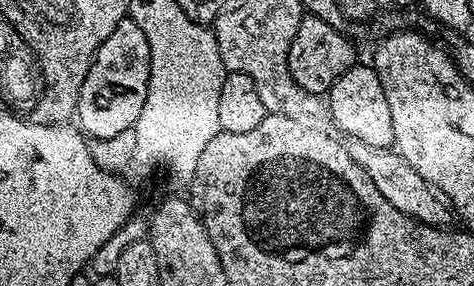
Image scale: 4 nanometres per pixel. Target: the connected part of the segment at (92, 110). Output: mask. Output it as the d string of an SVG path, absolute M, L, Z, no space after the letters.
M130 18L116 27L114 34L102 42L92 60L90 70L86 74L86 82L82 82L82 94L78 98L75 119L79 127L91 139L110 138L114 134L122 134L122 130L136 127L138 114L142 114L142 106L146 102L148 83L150 82L150 42L146 42L146 34Z

